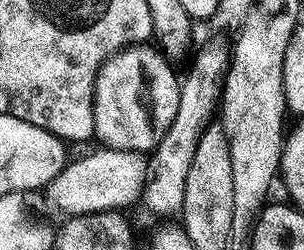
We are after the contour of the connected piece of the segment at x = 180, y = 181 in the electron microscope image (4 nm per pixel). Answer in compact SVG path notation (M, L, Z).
M208 41L199 49L200 46L187 66L188 74L183 74L180 82L178 115L174 115L174 123L170 123L166 135L156 146L150 159L152 174L142 192L142 201L156 213L179 214L183 210L184 184L190 171L190 163L194 159L194 151L206 123L217 116L220 98L224 95L224 77L228 73L228 62L232 60L229 42Z

